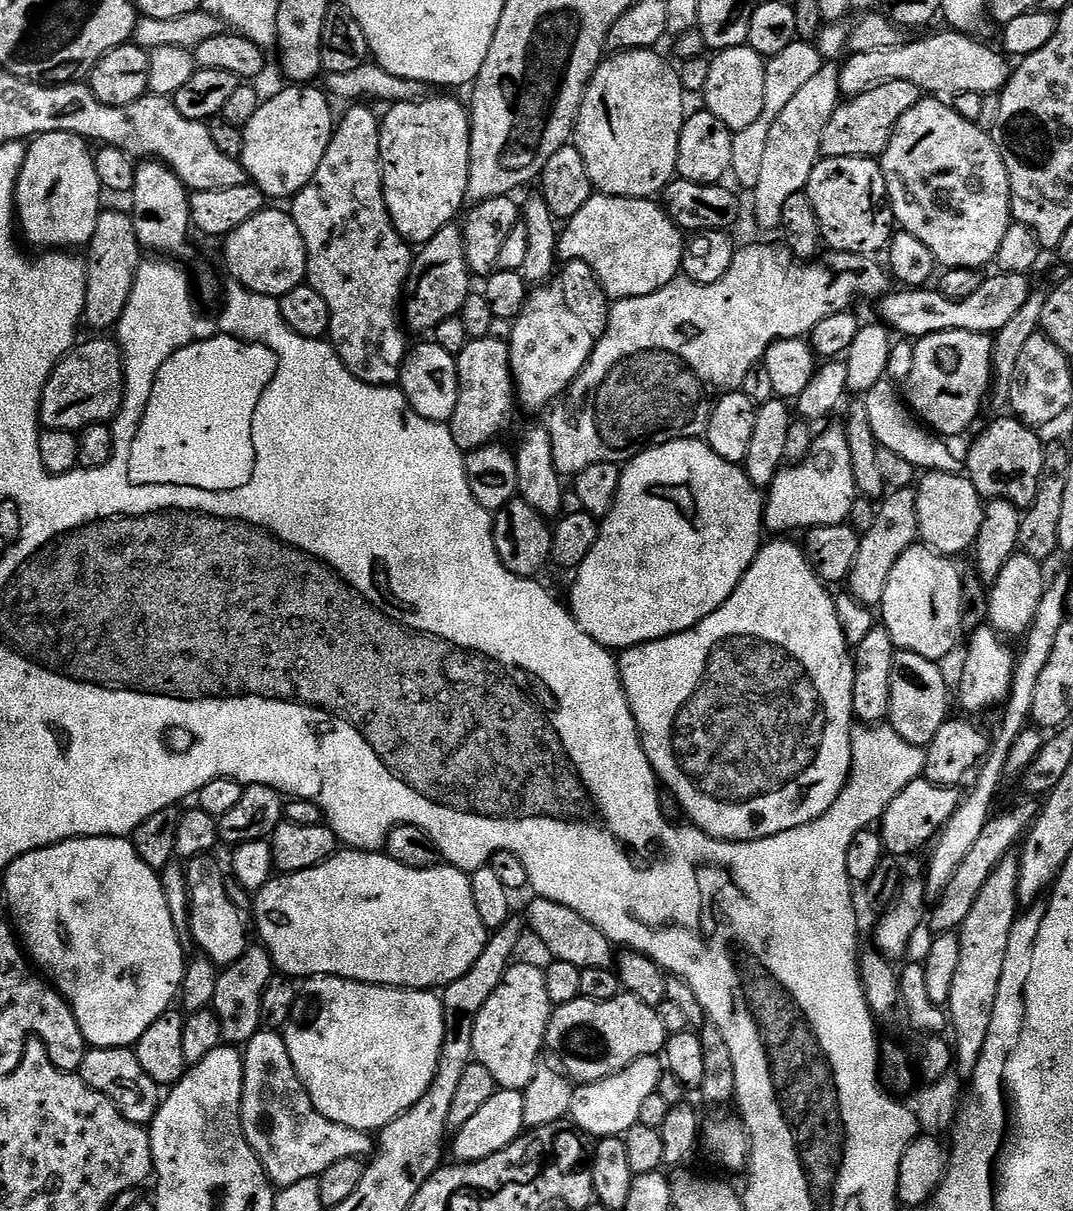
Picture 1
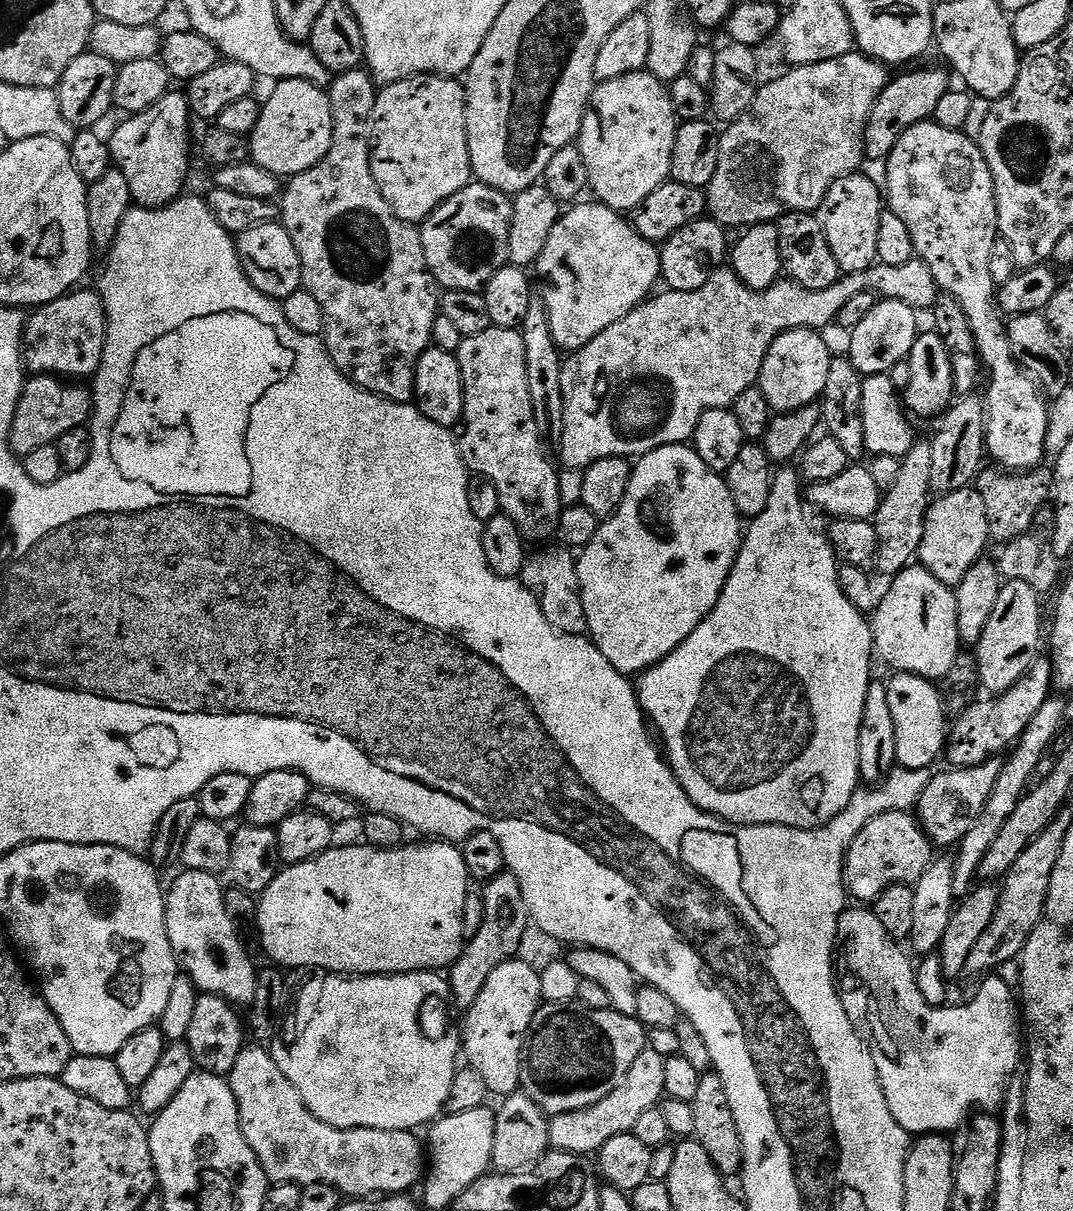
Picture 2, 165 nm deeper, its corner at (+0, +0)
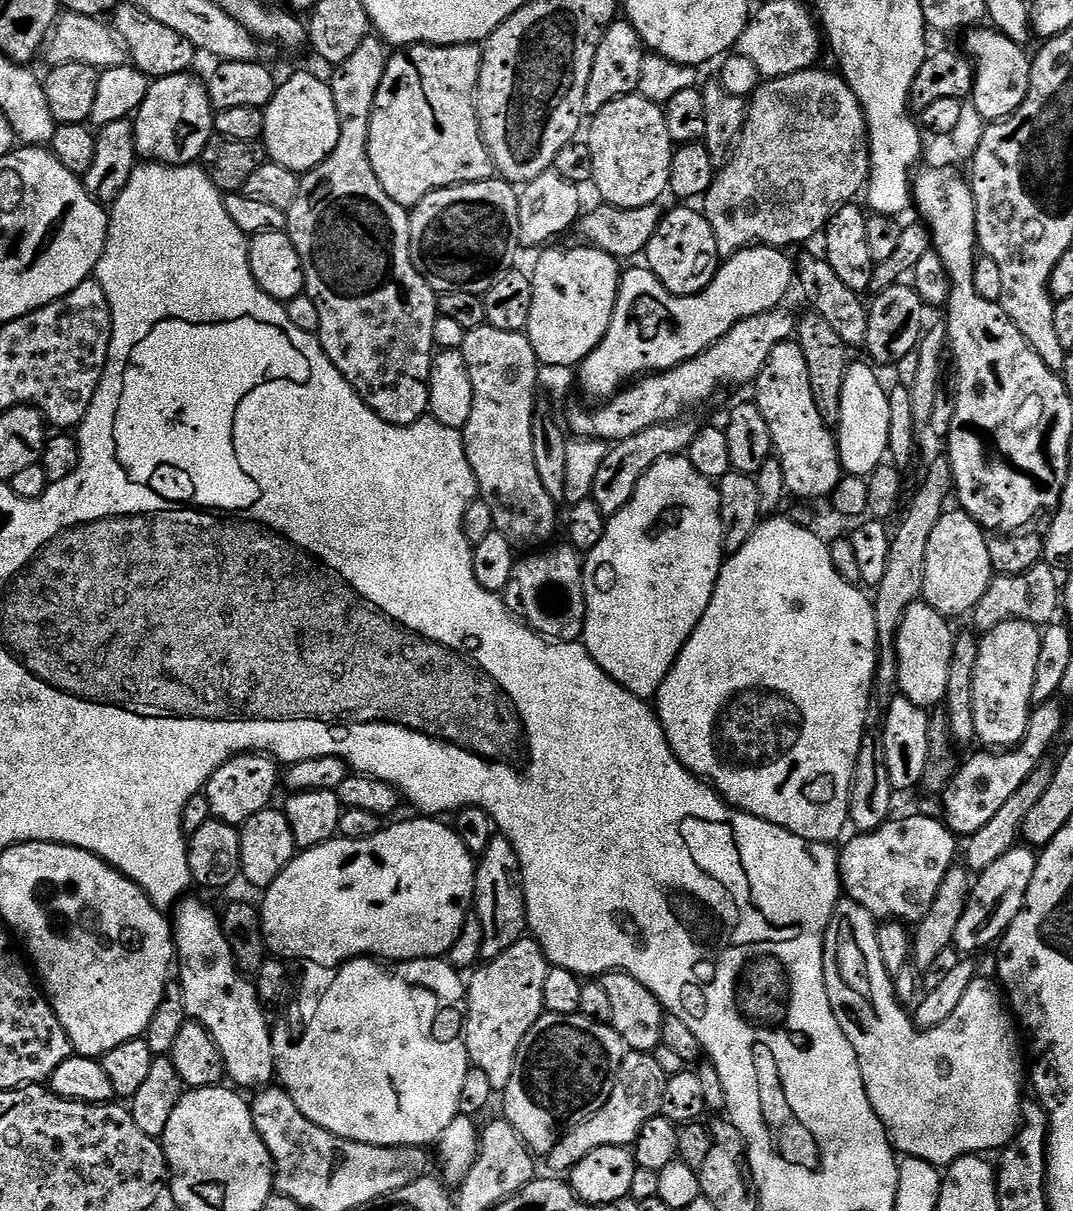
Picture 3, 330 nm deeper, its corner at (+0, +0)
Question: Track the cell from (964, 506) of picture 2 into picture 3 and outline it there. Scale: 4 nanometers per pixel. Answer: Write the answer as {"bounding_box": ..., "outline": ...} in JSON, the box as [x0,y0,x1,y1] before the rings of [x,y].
{"bounding_box":[922,510,994,618],"outline":[[[945,510],[940,515],[938,526],[934,526],[934,534],[930,534],[930,542],[926,545],[926,582],[922,600],[946,618],[967,617],[982,594],[986,594],[994,575],[985,529],[968,512],[955,511]]]}

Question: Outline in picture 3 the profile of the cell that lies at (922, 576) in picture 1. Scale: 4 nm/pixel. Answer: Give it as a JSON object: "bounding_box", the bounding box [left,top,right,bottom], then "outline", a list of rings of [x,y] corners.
{"bounding_box":[896,602,954,710],"outline":[[[917,602],[906,610],[896,632],[896,674],[899,695],[919,708],[931,710],[943,705],[946,678],[950,678],[954,631],[949,621],[929,604]]]}

